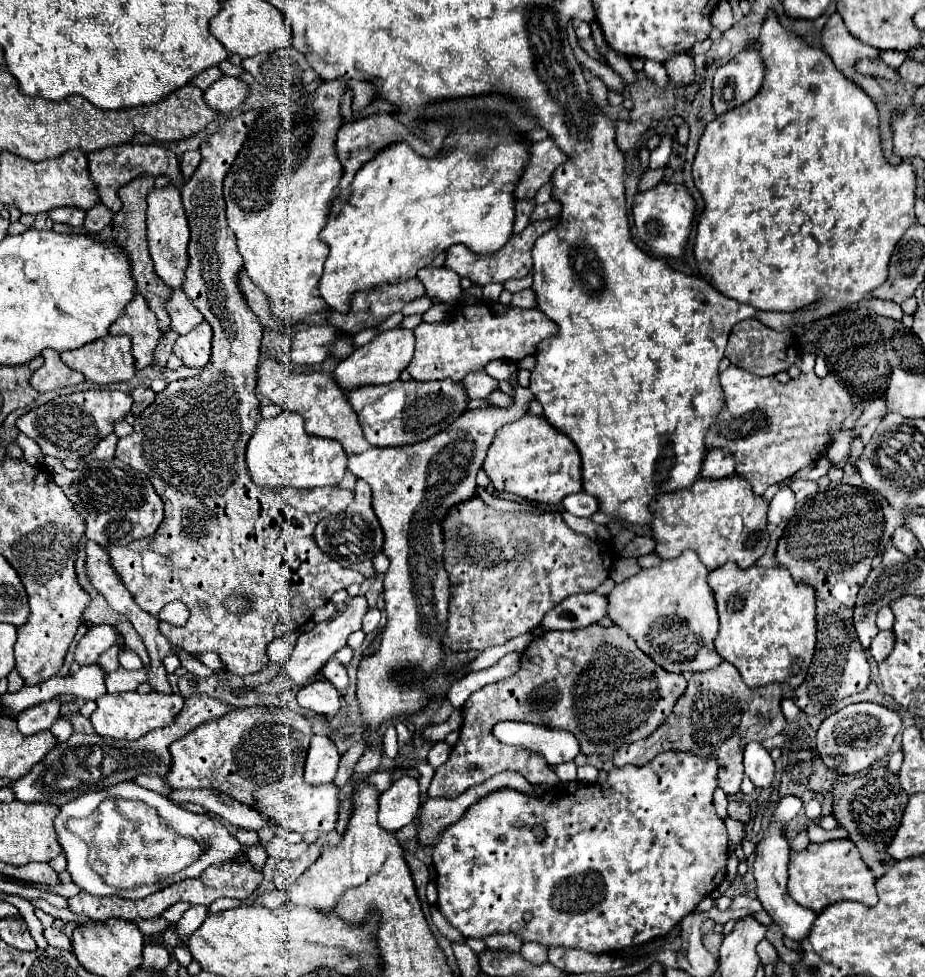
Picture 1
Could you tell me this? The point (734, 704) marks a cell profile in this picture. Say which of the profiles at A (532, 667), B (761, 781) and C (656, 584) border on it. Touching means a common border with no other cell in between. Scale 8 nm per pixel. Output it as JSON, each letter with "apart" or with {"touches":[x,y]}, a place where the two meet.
{"A":{"touches":[657,727]},"B":{"touches":[746,746]},"C":{"touches":[708,669]}}

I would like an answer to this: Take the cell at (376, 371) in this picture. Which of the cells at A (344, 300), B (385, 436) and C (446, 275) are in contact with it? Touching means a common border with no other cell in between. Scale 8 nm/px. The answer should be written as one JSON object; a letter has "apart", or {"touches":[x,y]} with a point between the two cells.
{"A":"apart","B":{"touches":[371,384]},"C":"apart"}

